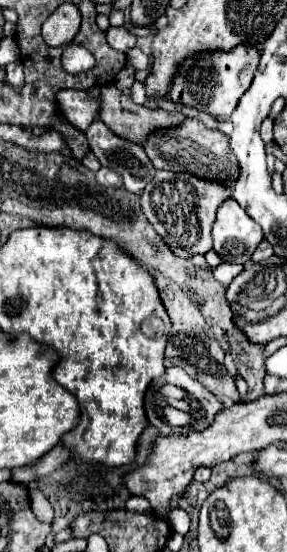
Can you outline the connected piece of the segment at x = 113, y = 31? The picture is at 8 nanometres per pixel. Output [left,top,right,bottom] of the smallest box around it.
[106,28,136,54]

